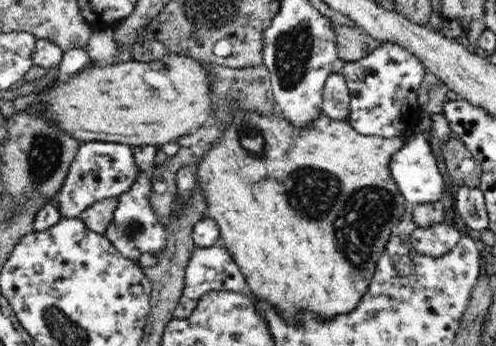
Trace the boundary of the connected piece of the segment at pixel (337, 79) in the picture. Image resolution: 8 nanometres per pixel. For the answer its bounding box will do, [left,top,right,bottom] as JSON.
[323,71,351,120]

